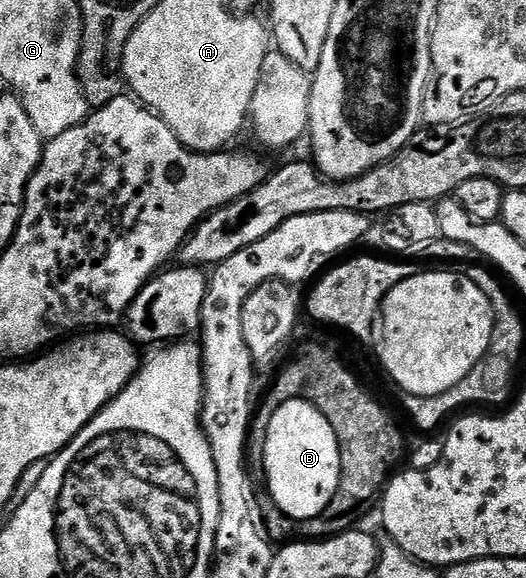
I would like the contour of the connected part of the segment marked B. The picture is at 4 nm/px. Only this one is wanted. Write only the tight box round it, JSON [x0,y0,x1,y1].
[265,398,341,522]

